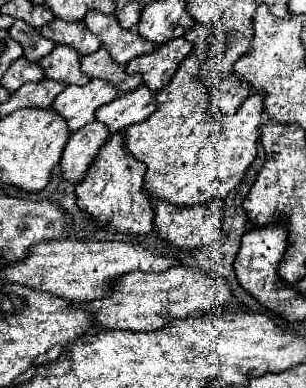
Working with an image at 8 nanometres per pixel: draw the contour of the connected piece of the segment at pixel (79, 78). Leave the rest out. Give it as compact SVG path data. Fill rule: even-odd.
M61 44L55 46L53 52L43 56L39 64L45 70L45 76L51 80L79 86L85 86L91 80L89 76L85 76L85 72L81 72L77 52L73 52L73 48L61 48Z

